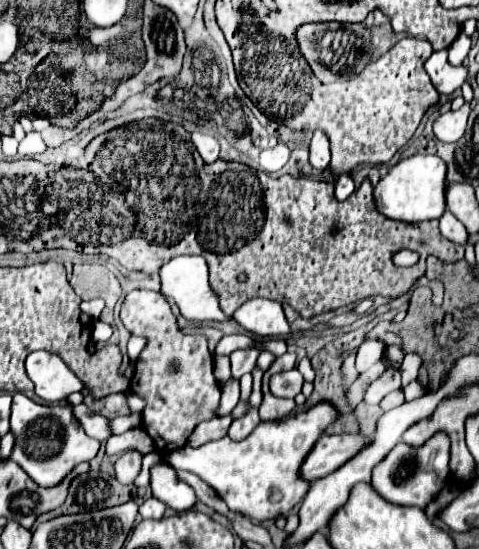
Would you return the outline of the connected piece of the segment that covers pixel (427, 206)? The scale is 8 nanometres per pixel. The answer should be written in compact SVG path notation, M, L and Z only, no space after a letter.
M411 155L401 159L373 187L377 211L387 219L407 223L439 219L445 211L445 173L447 165L437 155Z

